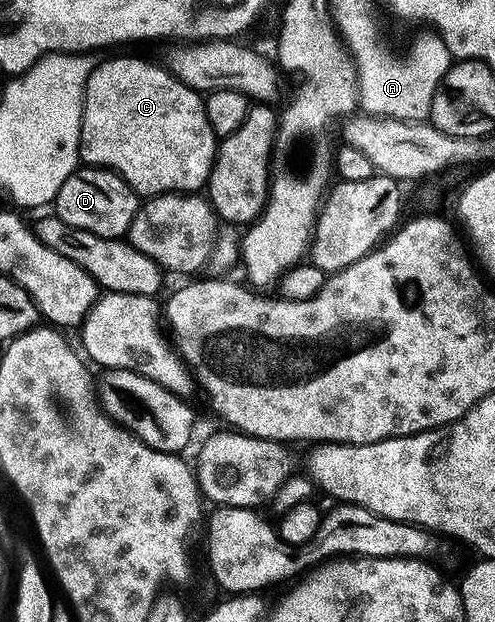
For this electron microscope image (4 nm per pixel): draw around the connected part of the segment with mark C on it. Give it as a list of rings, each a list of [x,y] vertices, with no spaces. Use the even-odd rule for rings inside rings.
[[[114,58],[103,66],[95,65],[88,80],[82,121],[82,162],[87,167],[113,170],[139,196],[190,196],[207,189],[219,145],[216,132],[208,124],[203,95],[186,87],[169,69],[161,70],[142,58]]]

